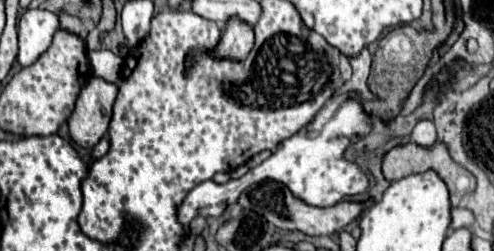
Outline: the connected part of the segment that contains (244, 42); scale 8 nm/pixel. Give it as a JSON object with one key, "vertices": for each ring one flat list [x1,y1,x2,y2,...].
{"vertices":[[228,21,222,33,222,41,216,49,218,57,230,57,230,59,242,59,246,53,250,53,250,45,254,43,254,33,252,27,246,25,244,21]]}

